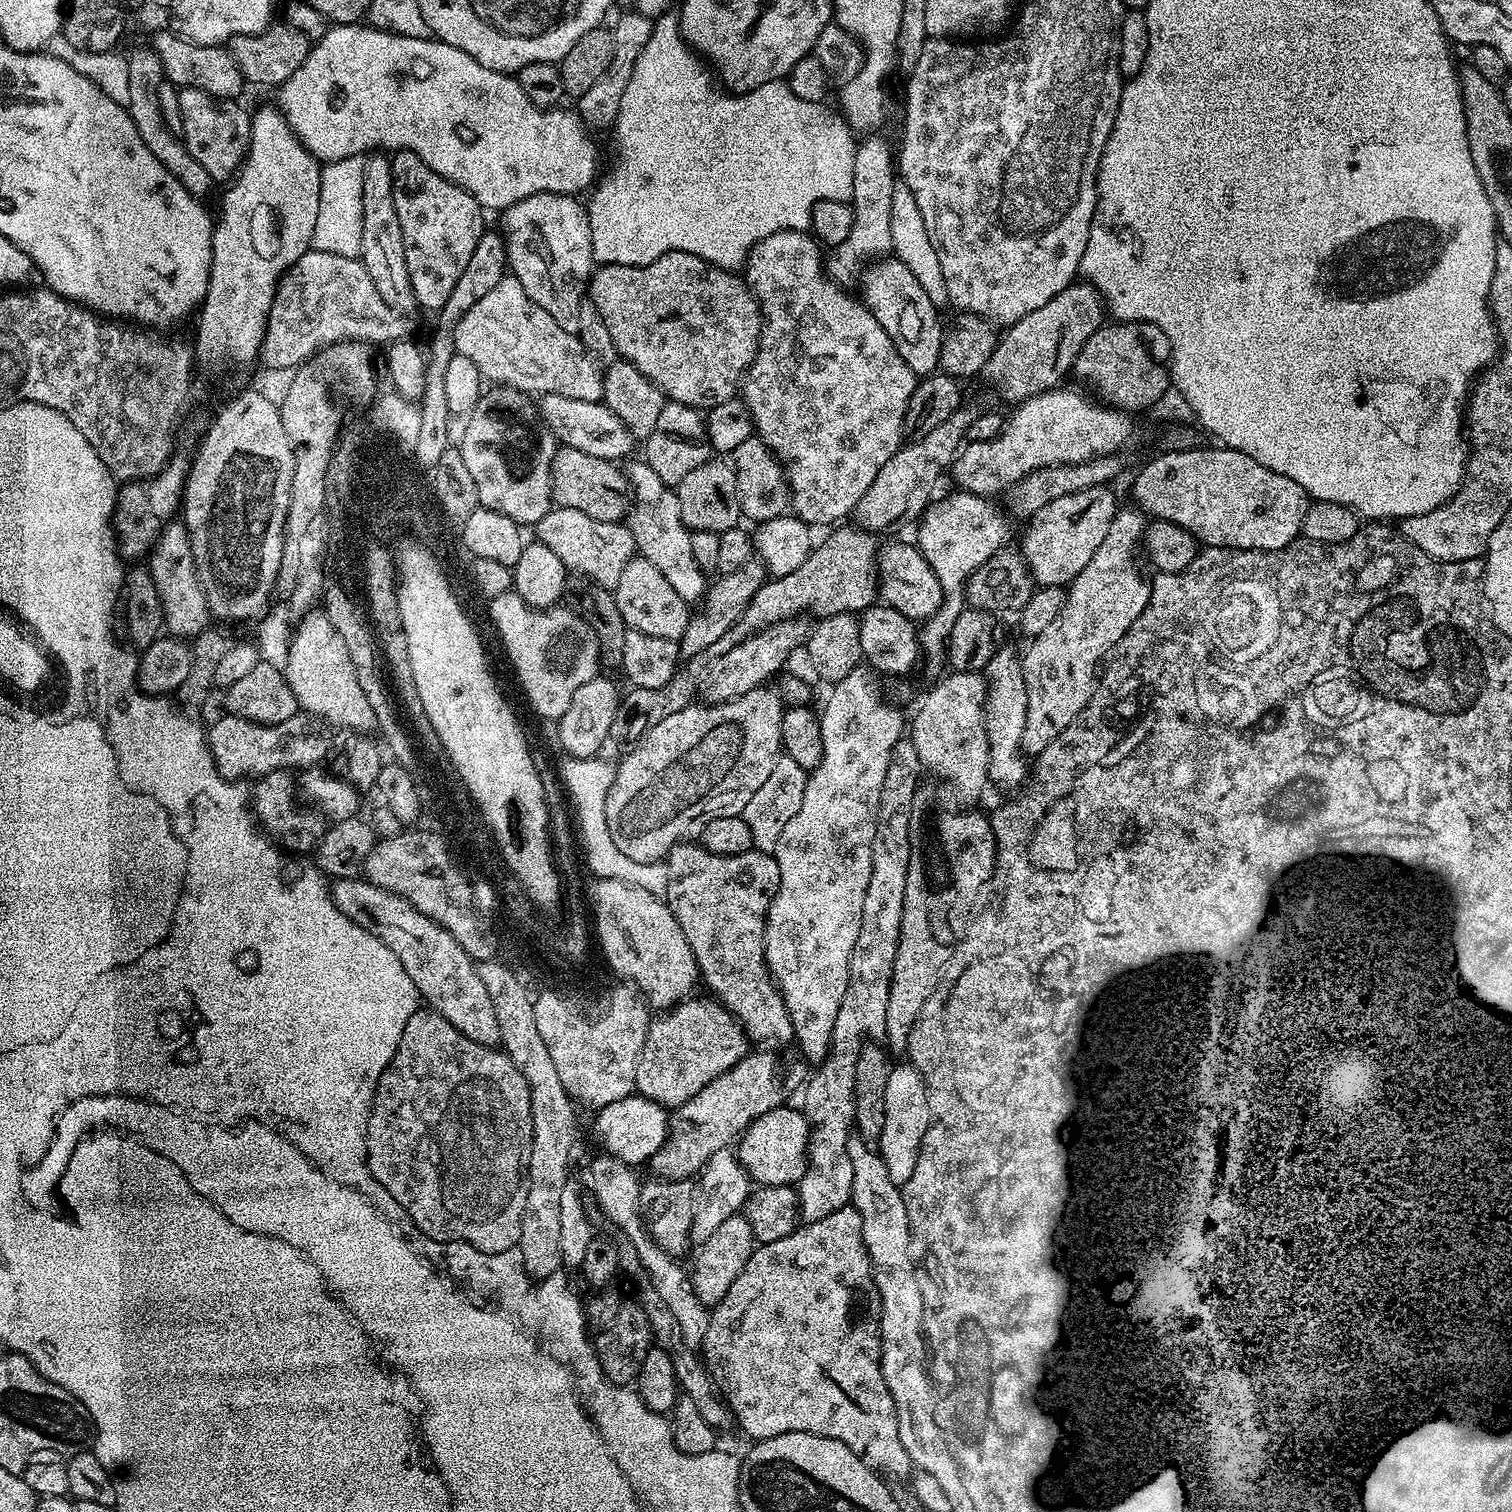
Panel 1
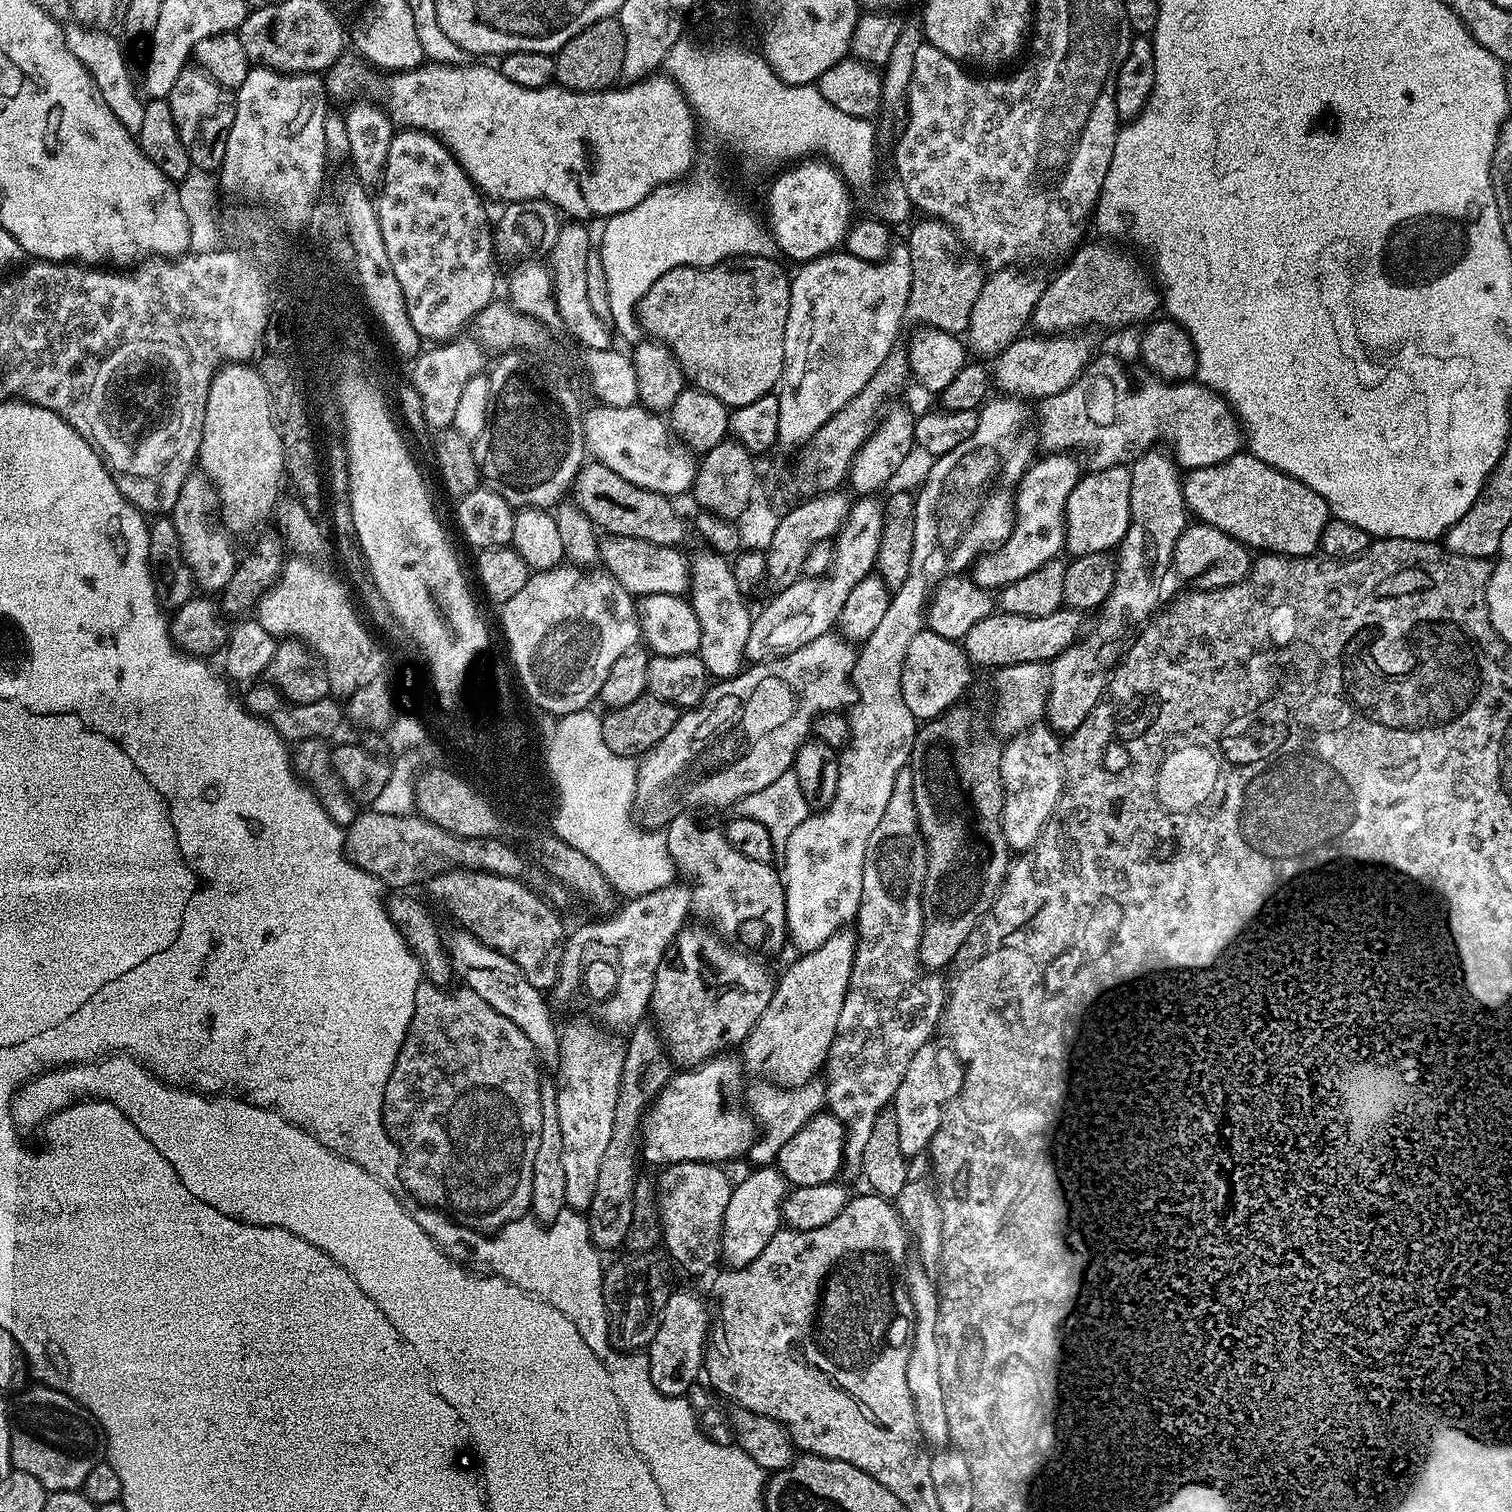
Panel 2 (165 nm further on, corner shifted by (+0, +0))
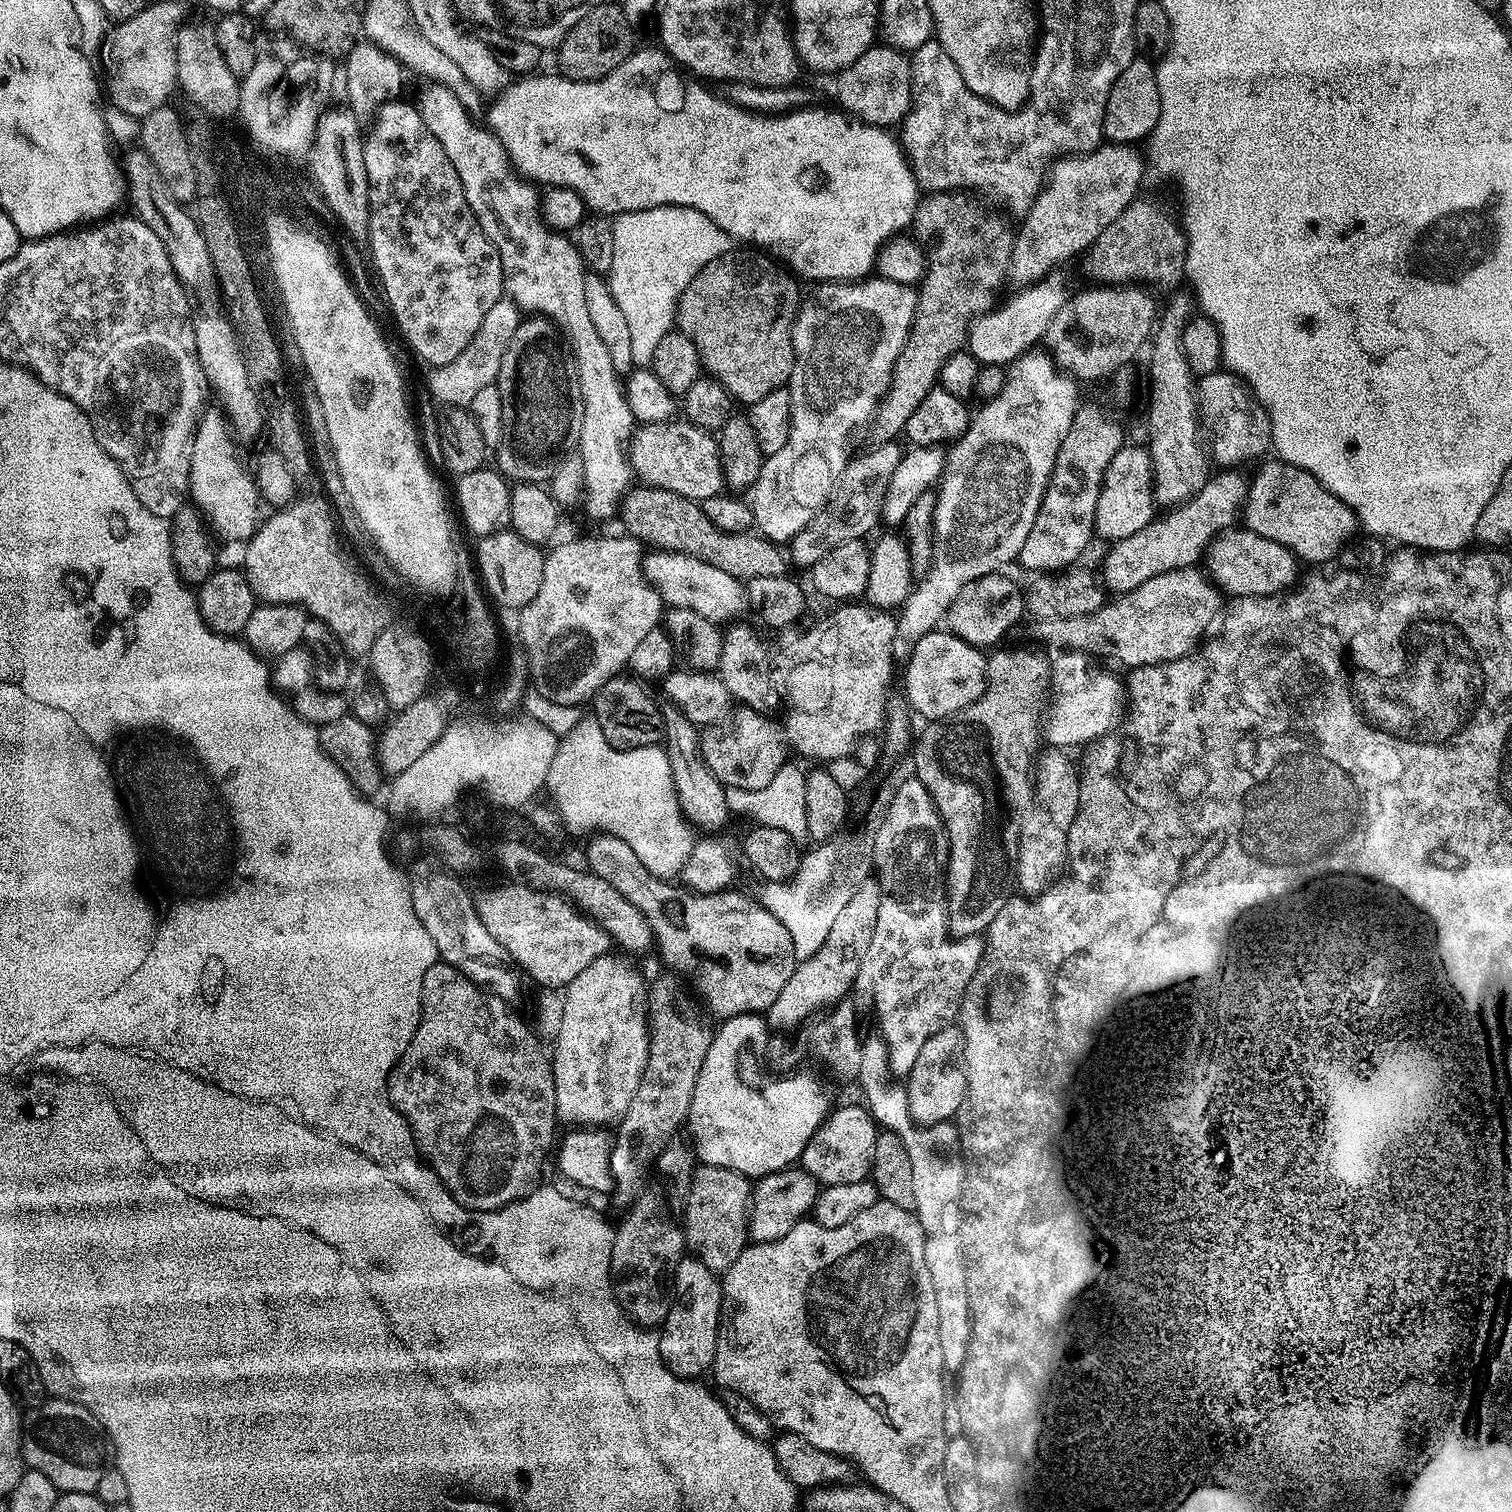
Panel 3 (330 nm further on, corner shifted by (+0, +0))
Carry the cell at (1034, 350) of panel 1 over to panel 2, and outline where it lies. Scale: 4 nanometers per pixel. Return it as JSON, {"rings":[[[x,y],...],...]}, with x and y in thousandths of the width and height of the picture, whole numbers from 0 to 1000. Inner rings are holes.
{"rings":[[[717,160],[708,167],[706,175],[695,186],[690,188],[689,197],[683,206],[682,216],[688,221],[709,221],[711,217],[746,217],[748,214],[756,215],[768,206],[769,196],[765,188],[754,181],[751,175],[748,175],[741,167],[737,167],[732,161],[720,161]]]}

